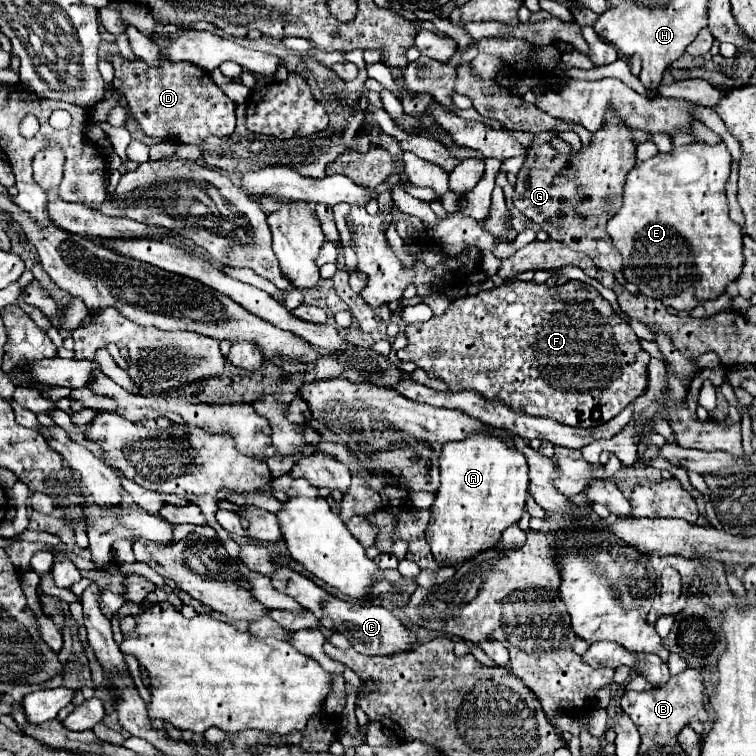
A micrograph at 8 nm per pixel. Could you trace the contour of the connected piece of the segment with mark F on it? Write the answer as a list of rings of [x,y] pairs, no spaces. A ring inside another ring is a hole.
[[[511,282],[507,286],[501,288],[493,288],[487,292],[479,292],[475,296],[463,296],[463,298],[455,298],[449,308],[441,314],[441,316],[433,316],[427,322],[417,322],[417,324],[409,324],[405,326],[405,336],[409,340],[409,344],[397,352],[401,362],[413,362],[417,368],[423,368],[425,372],[435,372],[453,392],[457,390],[475,390],[479,394],[483,394],[487,400],[503,400],[507,406],[511,406],[517,412],[525,412],[531,416],[539,416],[539,418],[553,418],[561,424],[567,426],[581,426],[581,428],[593,428],[599,424],[609,422],[611,418],[615,418],[625,406],[629,406],[637,396],[643,394],[643,388],[647,388],[647,364],[651,360],[651,356],[641,348],[635,332],[631,330],[629,324],[625,324],[609,306],[609,302],[605,298],[599,296],[599,292],[589,286],[589,284],[581,284],[581,282],[567,282],[561,288],[551,286],[547,288],[545,284],[537,286],[531,282]],[[433,350],[441,350],[439,358],[433,358],[431,352]]]

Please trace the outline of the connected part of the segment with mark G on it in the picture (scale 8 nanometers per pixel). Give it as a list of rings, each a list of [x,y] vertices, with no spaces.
[[[607,112],[607,124],[593,134],[587,148],[571,154],[557,154],[549,144],[553,132],[537,134],[529,146],[523,168],[517,172],[513,204],[553,240],[583,252],[593,264],[607,272],[621,272],[621,256],[605,232],[607,220],[619,212],[623,200],[623,180],[635,166],[633,128],[615,120]]]

